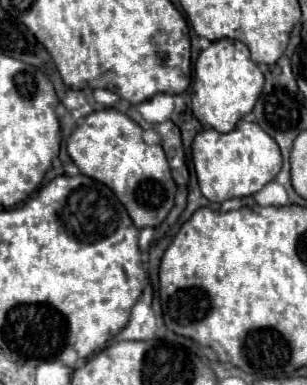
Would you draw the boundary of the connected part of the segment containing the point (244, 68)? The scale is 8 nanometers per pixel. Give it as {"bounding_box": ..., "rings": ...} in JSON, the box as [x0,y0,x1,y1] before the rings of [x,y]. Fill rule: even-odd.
{"bounding_box":[191,40,263,134],"rings":[[[217,40],[207,50],[203,50],[195,62],[195,78],[191,84],[191,100],[193,100],[191,108],[193,108],[195,118],[203,126],[209,126],[225,134],[225,132],[231,132],[237,126],[237,122],[253,110],[261,90],[263,90],[263,74],[257,68],[257,64],[249,58],[249,48],[237,40]]]}

